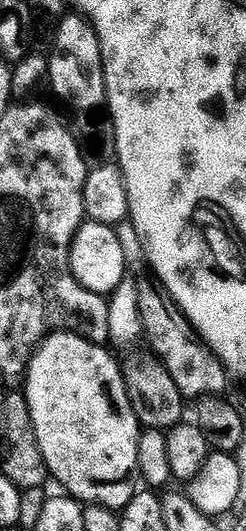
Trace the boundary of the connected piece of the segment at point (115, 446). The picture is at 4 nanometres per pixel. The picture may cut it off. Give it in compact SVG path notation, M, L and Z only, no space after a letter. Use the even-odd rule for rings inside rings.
M53 333L41 342L40 346L32 352L28 360L28 369L23 376L22 390L26 401L30 405L30 417L34 425L34 433L38 437L38 445L42 449L42 457L48 466L49 476L53 480L57 479L65 487L67 494L71 498L84 505L95 505L97 507L108 507L111 511L119 512L138 490L138 441L140 440L140 418L134 413L130 405L128 387L124 383L124 372L121 364L116 364L114 356L108 352L107 346L91 343L88 339L83 339L81 335L69 335L67 333Z

